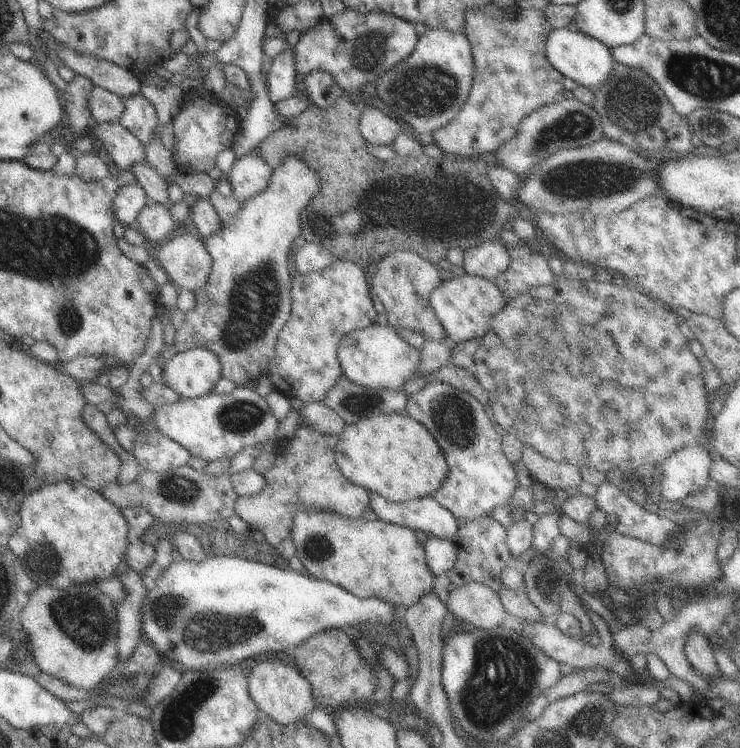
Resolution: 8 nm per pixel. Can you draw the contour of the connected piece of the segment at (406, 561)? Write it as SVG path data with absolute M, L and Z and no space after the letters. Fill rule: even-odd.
M298 511L293 520L291 538L297 548L296 555L308 575L338 584L354 592L354 596L380 598L406 610L432 592L436 576L428 568L425 546L416 539L412 529L380 519L368 520L364 517L348 518L338 513Z

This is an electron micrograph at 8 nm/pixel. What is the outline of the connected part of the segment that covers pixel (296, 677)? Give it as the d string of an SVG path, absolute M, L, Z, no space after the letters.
M264 660L256 662L249 674L249 695L259 708L261 715L268 715L272 720L290 726L294 722L306 721L318 706L313 696L313 686L309 680L300 674L299 669L293 666L290 660Z

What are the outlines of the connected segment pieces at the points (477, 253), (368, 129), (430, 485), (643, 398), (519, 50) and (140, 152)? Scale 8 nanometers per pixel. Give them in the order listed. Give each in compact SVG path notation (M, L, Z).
M500 239L483 242L465 251L463 269L466 274L494 282L510 266L508 246Z
M363 106L358 128L365 141L374 145L390 145L400 132L400 124L374 106Z
M381 414L345 426L335 459L346 480L392 502L430 497L446 482L449 466L430 432L403 414Z
M557 276L549 285L536 286L530 292L507 301L507 305L493 318L492 328L480 340L474 364L473 373L480 386L490 396L491 421L506 429L523 445L536 448L540 454L558 462L572 463L579 468L590 467L605 474L616 468L629 472L638 467L656 467L685 446L701 443L706 434L708 409L713 398L706 392L702 365L689 349L689 335L684 329L682 319L675 310L660 304L655 299L650 300L644 292L638 292L638 290L618 288L612 283L598 282L593 278L582 280Z
M494 1L481 7L472 6L464 14L463 33L470 42L473 63L474 80L468 94L468 100L460 112L446 126L432 133L433 142L444 154L452 153L466 158L476 158L484 154L496 154L496 150L510 142L516 132L518 124L533 112L543 106L560 102L564 99L564 75L560 74L548 60L546 60L546 38L553 28L544 16L544 11L535 7L523 9L516 4L500 8Z
M92 120L90 134L92 138L102 140L104 148L120 171L132 168L132 164L136 162L146 161L146 151L140 140L119 121L98 124L96 120Z

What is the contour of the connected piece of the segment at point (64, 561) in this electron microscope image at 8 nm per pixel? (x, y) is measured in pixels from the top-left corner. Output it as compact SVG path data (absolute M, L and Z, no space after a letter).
M68 479L58 483L43 484L33 490L20 506L20 526L6 535L11 551L17 556L19 568L38 585L63 589L76 584L99 584L118 575L118 567L126 557L128 522L117 506L101 492L83 482Z

